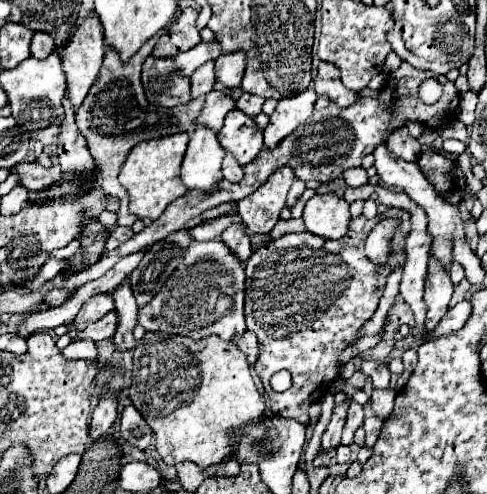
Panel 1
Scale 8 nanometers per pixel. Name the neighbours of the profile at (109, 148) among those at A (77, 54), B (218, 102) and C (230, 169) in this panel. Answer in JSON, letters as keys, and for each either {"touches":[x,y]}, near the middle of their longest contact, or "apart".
{"A":{"touches":[94,80]},"B":{"touches":[201,111]},"C":"apart"}

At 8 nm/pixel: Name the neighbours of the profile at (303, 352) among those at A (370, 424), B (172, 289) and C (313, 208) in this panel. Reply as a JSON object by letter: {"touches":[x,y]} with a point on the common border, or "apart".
{"A":"apart","B":{"touches":[244,296]},"C":{"touches":[330,238]}}

